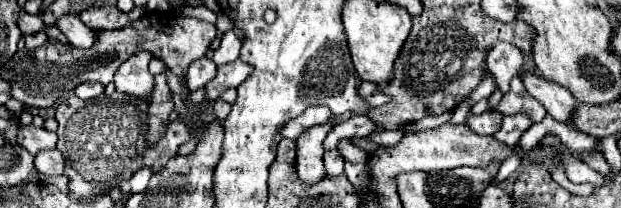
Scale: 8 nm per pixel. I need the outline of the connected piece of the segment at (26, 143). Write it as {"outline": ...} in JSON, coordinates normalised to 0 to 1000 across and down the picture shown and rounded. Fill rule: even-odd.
{"outline":[[[47,596],[47,606],[31,615],[27,683],[31,683],[34,712],[47,721],[47,740],[56,750],[66,721],[85,721],[92,702],[92,644],[76,635],[72,615],[60,615],[60,606]]]}

